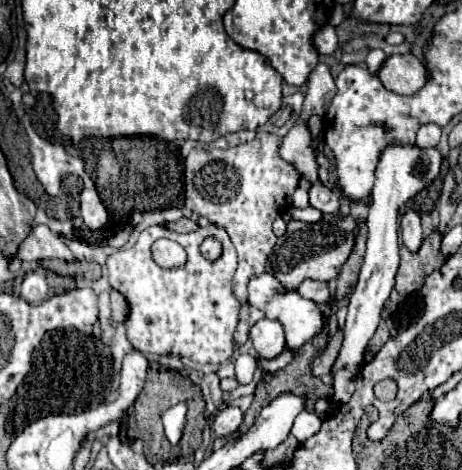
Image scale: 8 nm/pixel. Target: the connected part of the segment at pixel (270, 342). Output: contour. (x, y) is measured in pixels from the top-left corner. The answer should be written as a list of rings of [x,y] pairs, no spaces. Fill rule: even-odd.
[[[268,318],[256,322],[250,328],[250,338],[258,352],[258,358],[262,360],[274,360],[284,352],[284,330],[278,322],[272,322]]]

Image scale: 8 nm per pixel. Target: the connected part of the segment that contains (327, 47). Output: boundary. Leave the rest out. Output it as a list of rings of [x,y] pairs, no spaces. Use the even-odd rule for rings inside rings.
[[[325,24],[316,33],[316,38],[313,38],[314,46],[320,54],[332,54],[338,48],[338,36],[336,30],[330,24]]]

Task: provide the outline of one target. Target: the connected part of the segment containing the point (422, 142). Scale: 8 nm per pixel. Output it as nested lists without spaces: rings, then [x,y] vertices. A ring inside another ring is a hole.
[[[436,124],[420,126],[416,136],[416,144],[420,148],[432,148],[432,146],[438,146],[438,142],[440,142],[440,126]]]

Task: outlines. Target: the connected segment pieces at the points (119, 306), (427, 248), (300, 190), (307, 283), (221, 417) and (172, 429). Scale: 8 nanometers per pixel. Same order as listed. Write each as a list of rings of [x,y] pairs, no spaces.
[[[112,290],[110,292],[110,308],[112,308],[112,322],[118,324],[118,322],[124,322],[124,318],[128,316],[128,304],[126,304],[126,298],[118,292],[118,290]]]
[[[432,232],[426,240],[422,240],[420,250],[410,252],[408,248],[400,248],[400,268],[396,272],[396,284],[392,288],[390,298],[386,300],[384,312],[392,312],[408,294],[422,288],[424,278],[438,270],[446,262],[440,256],[440,232]]]
[[[305,179],[300,180],[300,184],[292,195],[293,206],[304,209],[308,207],[308,191],[311,188],[311,183]]]
[[[304,280],[298,288],[298,294],[308,298],[308,300],[314,300],[318,304],[326,304],[330,302],[330,290],[328,290],[328,284],[326,282],[316,282],[316,280]]]
[[[226,406],[220,410],[220,414],[214,420],[214,430],[218,436],[230,436],[238,430],[242,424],[242,410],[238,406]]]
[[[180,402],[176,406],[172,406],[168,412],[162,414],[162,422],[164,422],[164,430],[166,430],[166,438],[170,440],[170,444],[178,444],[186,426],[186,404]]]

